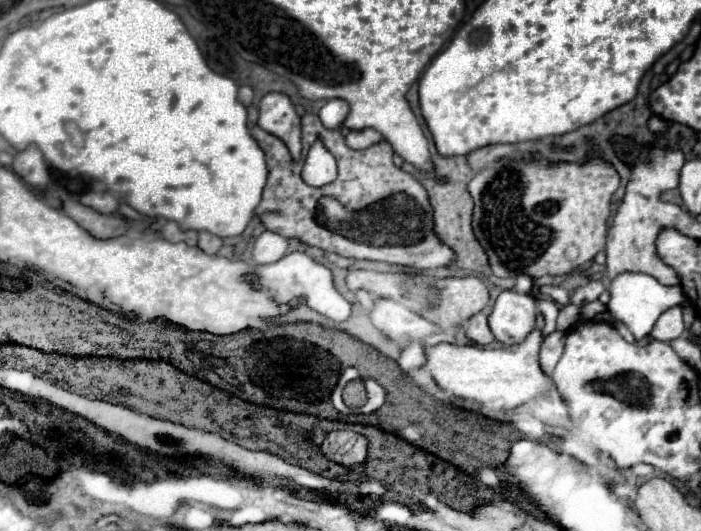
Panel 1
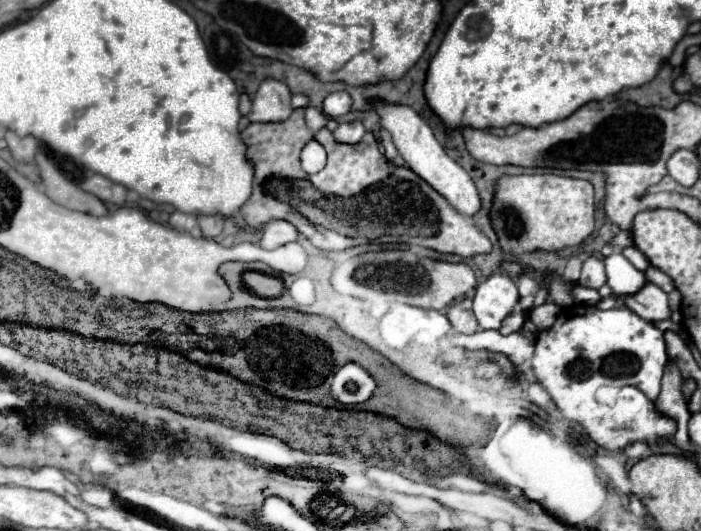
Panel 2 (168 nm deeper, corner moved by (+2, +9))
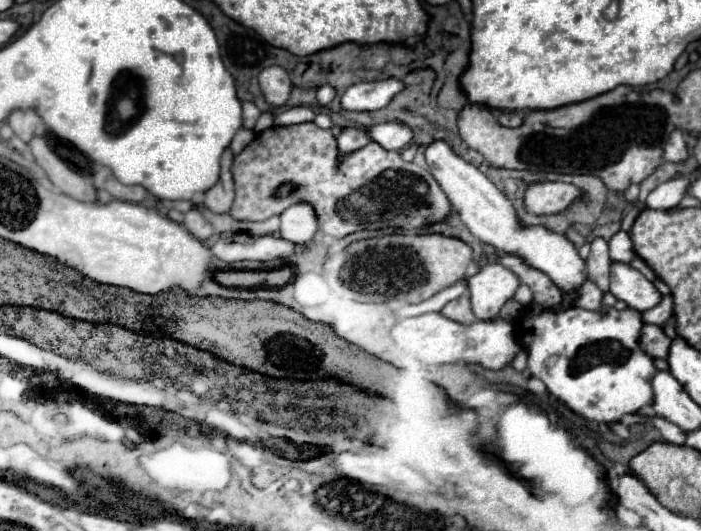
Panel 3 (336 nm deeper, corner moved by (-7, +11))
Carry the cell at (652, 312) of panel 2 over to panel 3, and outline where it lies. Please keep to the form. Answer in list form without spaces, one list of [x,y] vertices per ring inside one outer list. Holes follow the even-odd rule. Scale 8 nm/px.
[[[621,263],[611,265],[611,289],[609,291],[617,299],[625,301],[629,307],[641,313],[647,309],[653,309],[663,299],[659,289],[641,271],[633,269],[631,265],[621,265]]]

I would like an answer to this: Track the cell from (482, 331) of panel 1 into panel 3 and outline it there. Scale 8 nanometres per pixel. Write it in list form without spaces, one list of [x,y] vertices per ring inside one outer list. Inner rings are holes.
[[[463,295],[451,303],[445,305],[445,309],[441,311],[445,317],[457,321],[457,323],[463,323],[463,325],[471,325],[477,321],[473,309],[471,309],[471,297],[469,295]]]

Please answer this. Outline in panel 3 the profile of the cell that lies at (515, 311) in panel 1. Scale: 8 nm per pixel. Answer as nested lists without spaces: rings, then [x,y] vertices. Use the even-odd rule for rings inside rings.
[[[491,263],[467,279],[473,313],[481,321],[499,317],[501,307],[513,299],[521,285],[517,275],[499,263]]]

